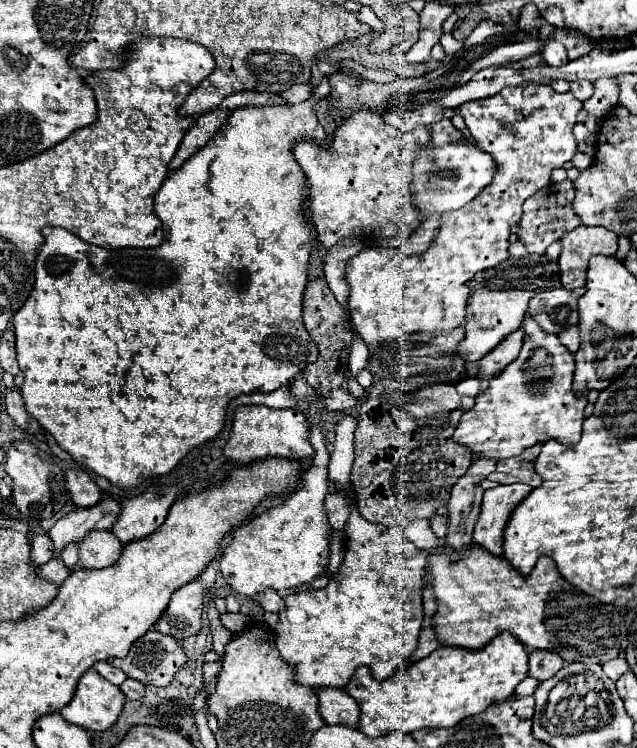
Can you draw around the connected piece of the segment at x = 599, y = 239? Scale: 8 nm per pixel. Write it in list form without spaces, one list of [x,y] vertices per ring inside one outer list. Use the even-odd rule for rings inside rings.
[[[585,227],[569,231],[563,239],[559,257],[561,283],[565,289],[579,289],[587,281],[587,267],[593,255],[611,257],[617,253],[617,235],[605,227]]]

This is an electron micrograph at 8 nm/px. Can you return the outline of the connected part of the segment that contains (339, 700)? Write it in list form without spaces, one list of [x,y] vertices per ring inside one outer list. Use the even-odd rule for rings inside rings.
[[[321,687],[315,689],[319,697],[319,713],[327,725],[345,725],[357,729],[359,725],[359,705],[343,689]]]

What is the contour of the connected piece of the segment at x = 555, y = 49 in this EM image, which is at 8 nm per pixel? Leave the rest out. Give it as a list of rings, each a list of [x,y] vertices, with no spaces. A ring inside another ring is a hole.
[[[549,41],[549,45],[543,51],[543,57],[545,57],[547,65],[551,65],[551,67],[561,67],[563,63],[569,63],[565,45],[559,41]]]

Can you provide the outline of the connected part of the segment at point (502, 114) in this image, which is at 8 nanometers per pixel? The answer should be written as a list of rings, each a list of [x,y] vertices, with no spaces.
[[[529,85],[529,87],[507,87],[489,99],[477,99],[463,103],[455,109],[465,119],[477,147],[489,153],[497,161],[497,177],[485,187],[469,205],[459,211],[443,215],[443,225],[437,235],[435,245],[423,255],[399,255],[399,249],[379,249],[367,247],[355,255],[345,267],[345,281],[349,289],[349,313],[353,329],[369,345],[383,341],[399,341],[413,333],[441,333],[463,325],[466,314],[466,301],[470,290],[465,286],[475,273],[497,267],[509,257],[509,229],[519,223],[523,211],[521,205],[527,197],[535,195],[541,187],[551,181],[551,171],[563,167],[577,153],[577,141],[573,137],[573,125],[577,123],[577,113],[581,111],[581,101],[573,93],[557,93],[549,85]]]

